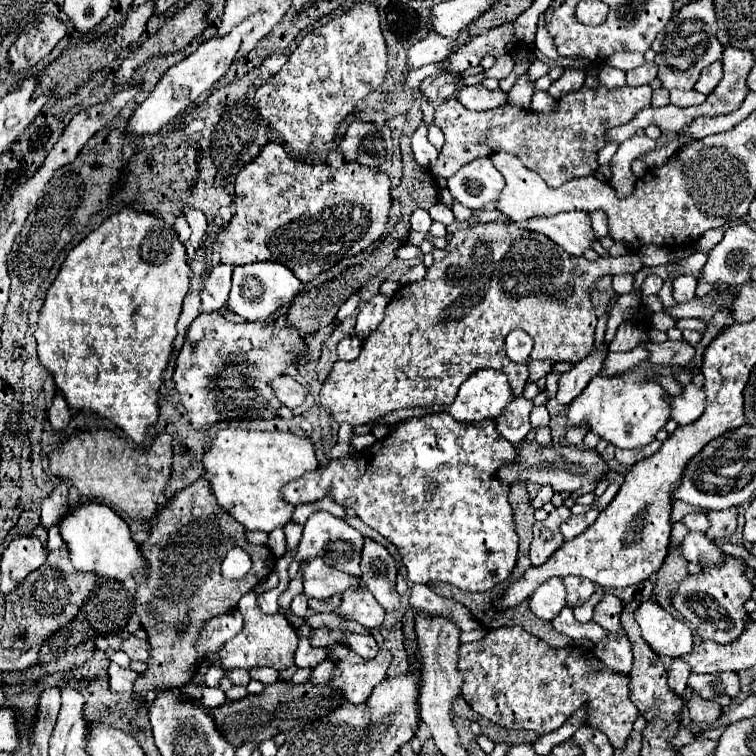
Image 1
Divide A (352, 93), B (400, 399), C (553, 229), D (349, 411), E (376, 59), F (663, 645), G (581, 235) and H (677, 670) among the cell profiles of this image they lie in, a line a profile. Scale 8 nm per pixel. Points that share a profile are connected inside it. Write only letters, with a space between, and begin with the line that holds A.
A E
B D
C G
F
H

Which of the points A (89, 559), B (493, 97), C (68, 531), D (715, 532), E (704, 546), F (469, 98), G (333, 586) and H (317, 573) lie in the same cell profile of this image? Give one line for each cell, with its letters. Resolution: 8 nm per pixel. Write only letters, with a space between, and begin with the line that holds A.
A C
B F
D
E
G H

